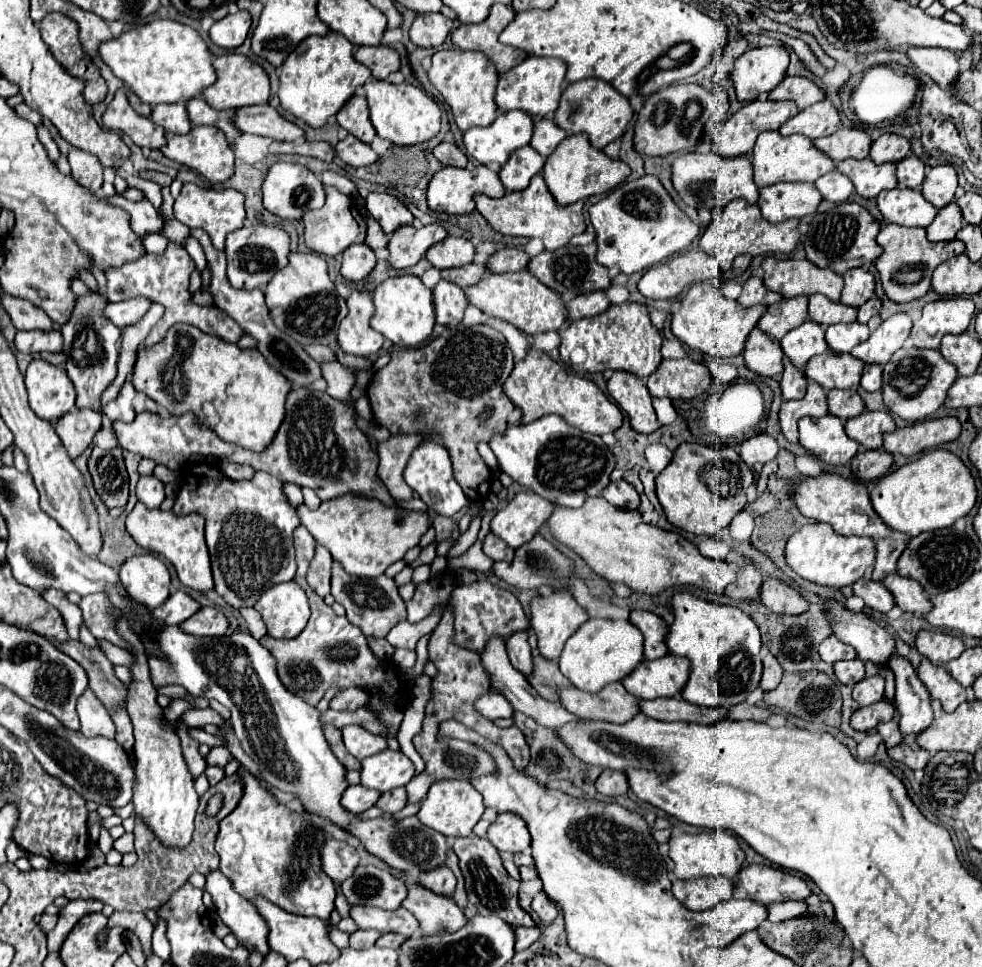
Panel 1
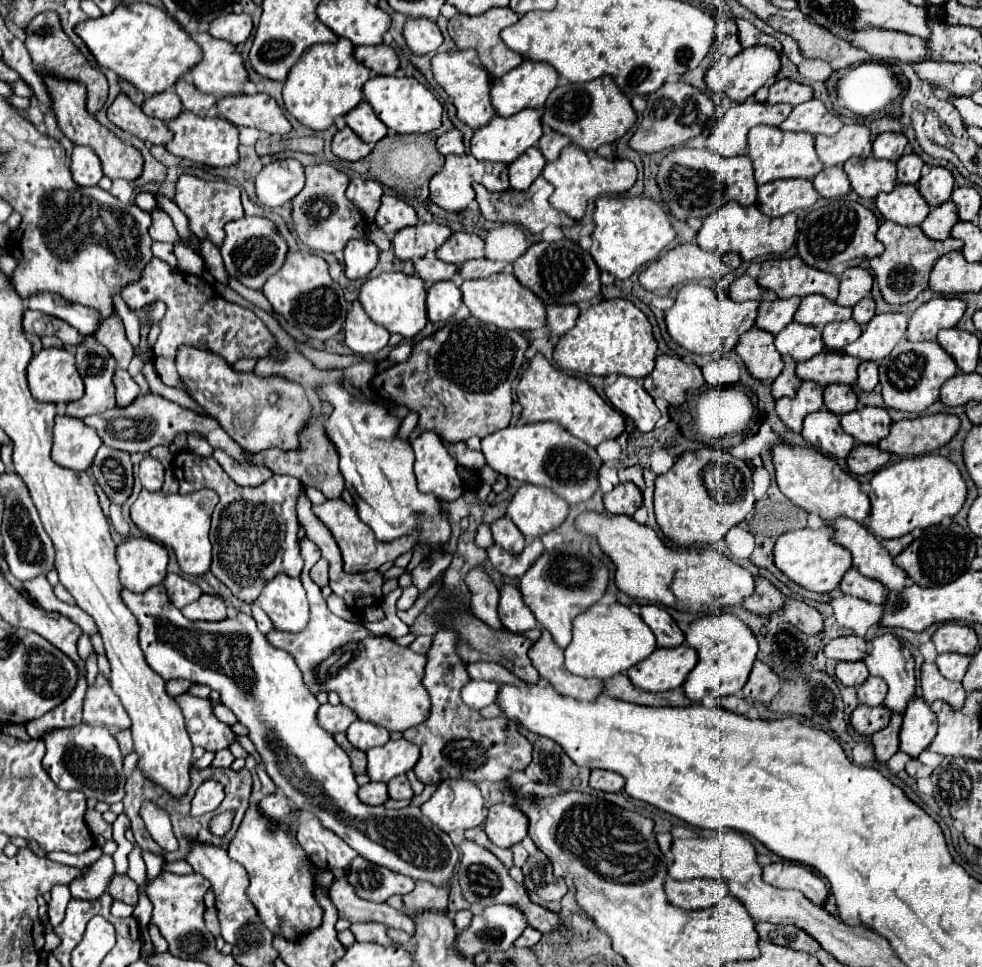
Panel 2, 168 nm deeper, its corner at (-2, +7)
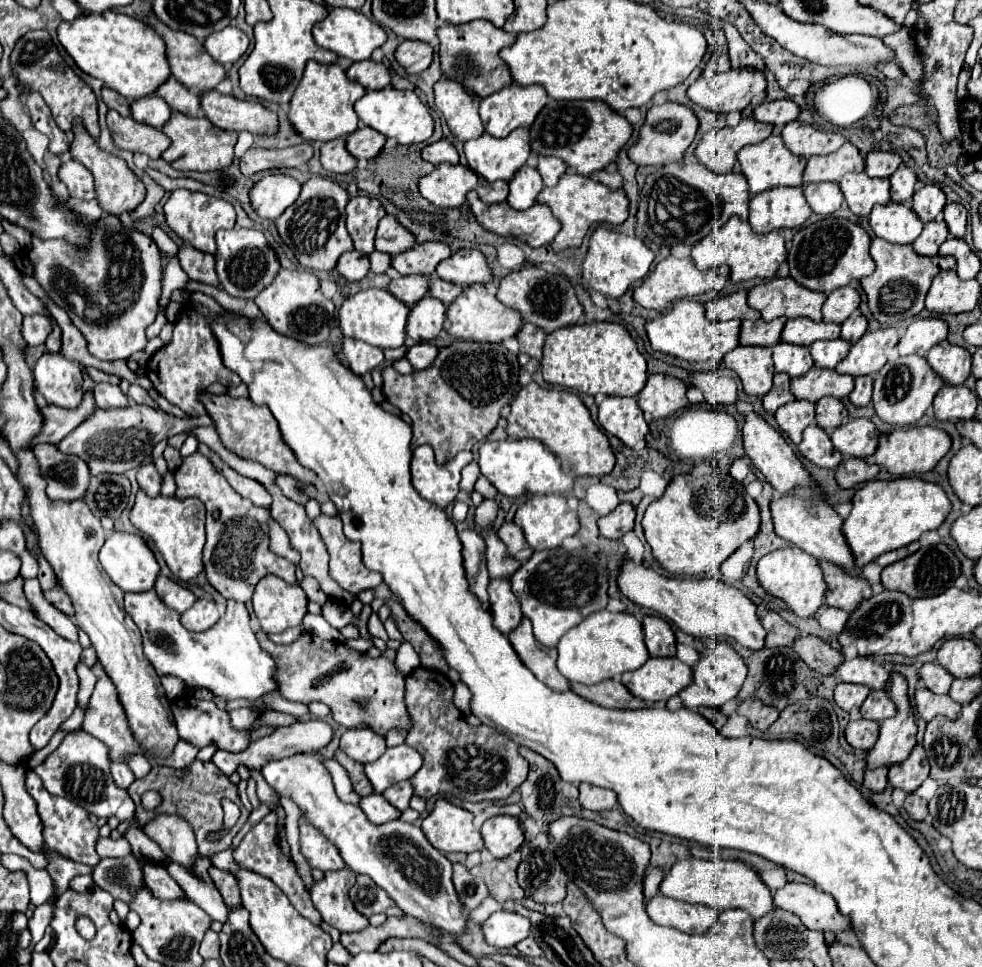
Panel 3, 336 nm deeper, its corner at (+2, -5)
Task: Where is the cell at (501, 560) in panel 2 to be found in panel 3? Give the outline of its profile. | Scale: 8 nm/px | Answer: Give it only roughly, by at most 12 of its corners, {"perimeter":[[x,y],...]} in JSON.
{"perimeter":[[493,526],[483,530],[491,578],[511,578],[519,562]]}

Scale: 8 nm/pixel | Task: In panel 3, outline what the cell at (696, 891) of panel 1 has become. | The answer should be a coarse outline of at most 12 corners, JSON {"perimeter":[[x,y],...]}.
{"perimeter":[[657,894],[649,918],[685,934],[705,932],[717,910]]}

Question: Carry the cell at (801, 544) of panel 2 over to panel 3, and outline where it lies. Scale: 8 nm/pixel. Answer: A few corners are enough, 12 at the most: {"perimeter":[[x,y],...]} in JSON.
{"perimeter":[[799,548],[769,552],[757,580],[797,618],[825,602],[825,580]]}

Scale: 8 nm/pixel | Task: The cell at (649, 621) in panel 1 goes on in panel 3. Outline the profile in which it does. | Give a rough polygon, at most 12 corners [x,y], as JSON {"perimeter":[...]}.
{"perimeter":[[645,616],[651,656],[675,656],[675,634],[663,618]]}

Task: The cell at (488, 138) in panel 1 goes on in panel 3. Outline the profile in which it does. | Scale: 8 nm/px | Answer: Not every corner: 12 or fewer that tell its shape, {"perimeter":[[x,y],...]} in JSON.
{"perimeter":[[529,128],[467,140],[469,168],[509,182],[529,158]]}

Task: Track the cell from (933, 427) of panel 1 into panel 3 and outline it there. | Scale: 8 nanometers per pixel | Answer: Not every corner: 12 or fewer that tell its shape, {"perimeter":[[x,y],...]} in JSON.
{"perimeter":[[931,426],[881,434],[865,462],[897,478],[933,470],[949,452]]}

